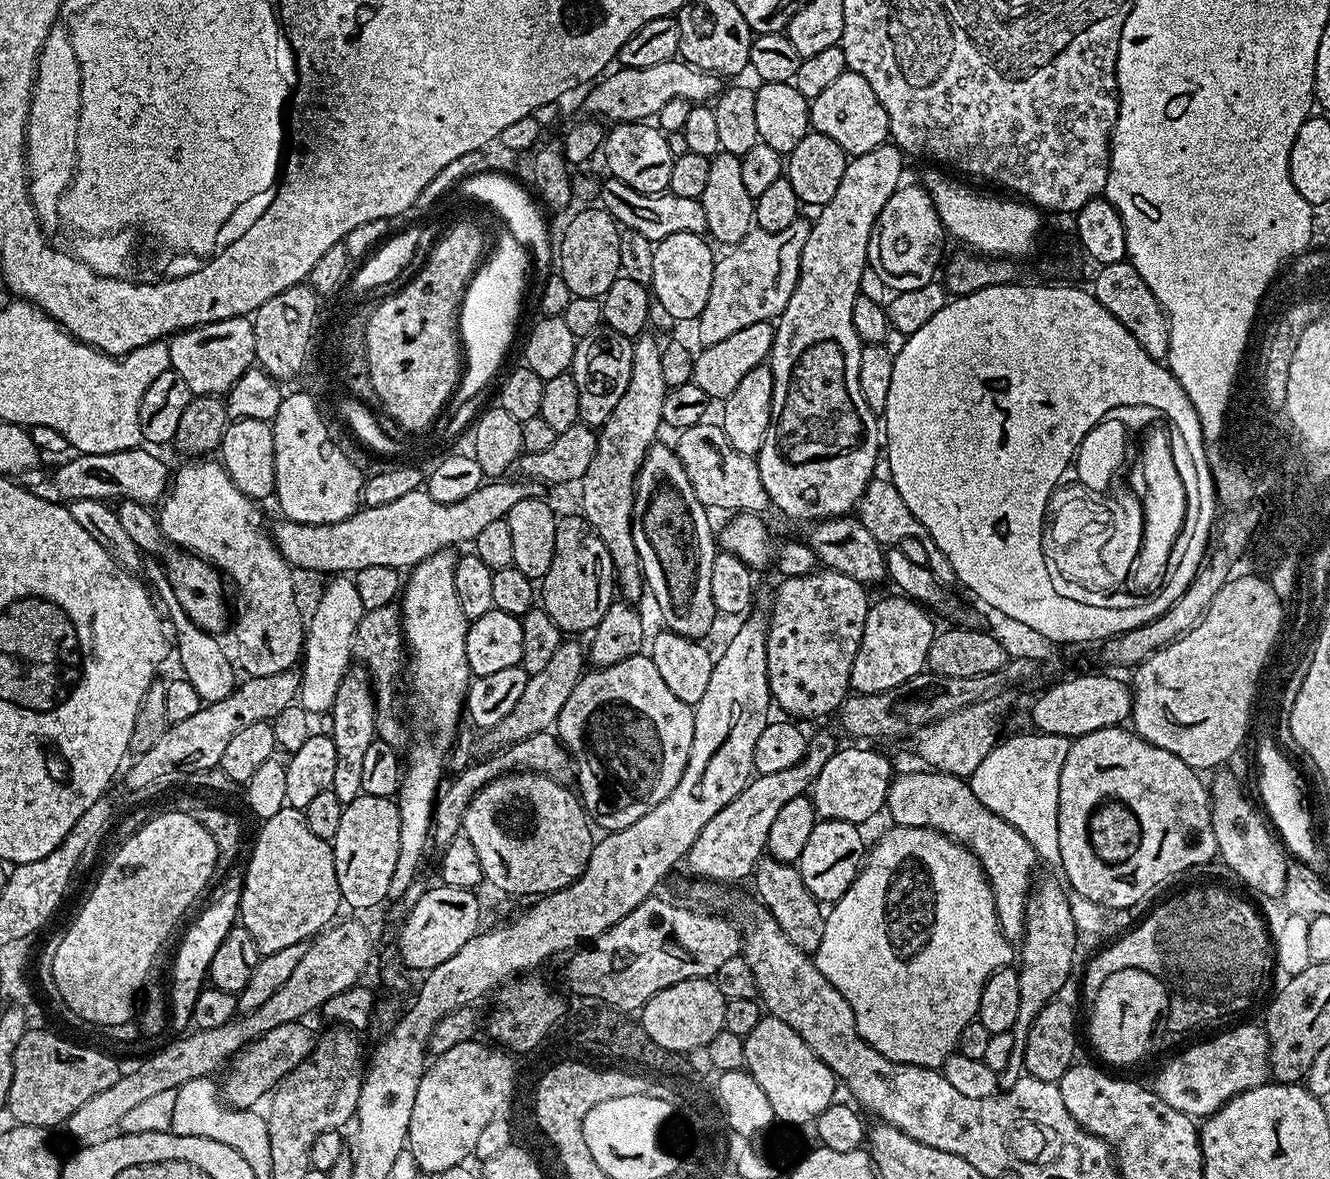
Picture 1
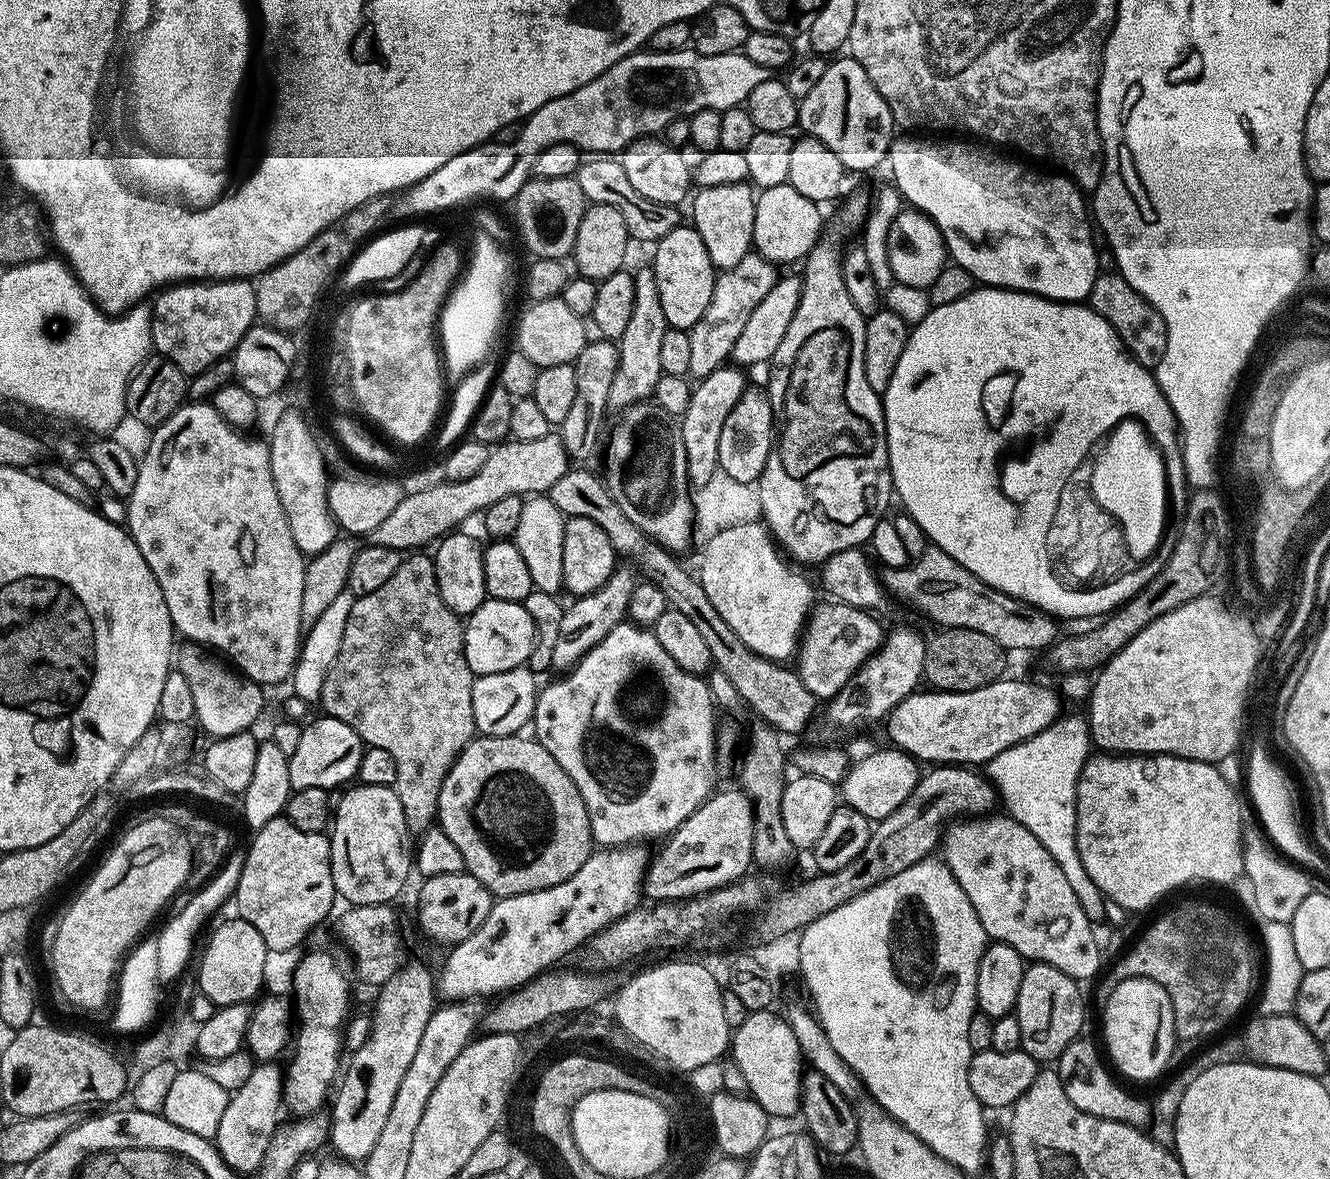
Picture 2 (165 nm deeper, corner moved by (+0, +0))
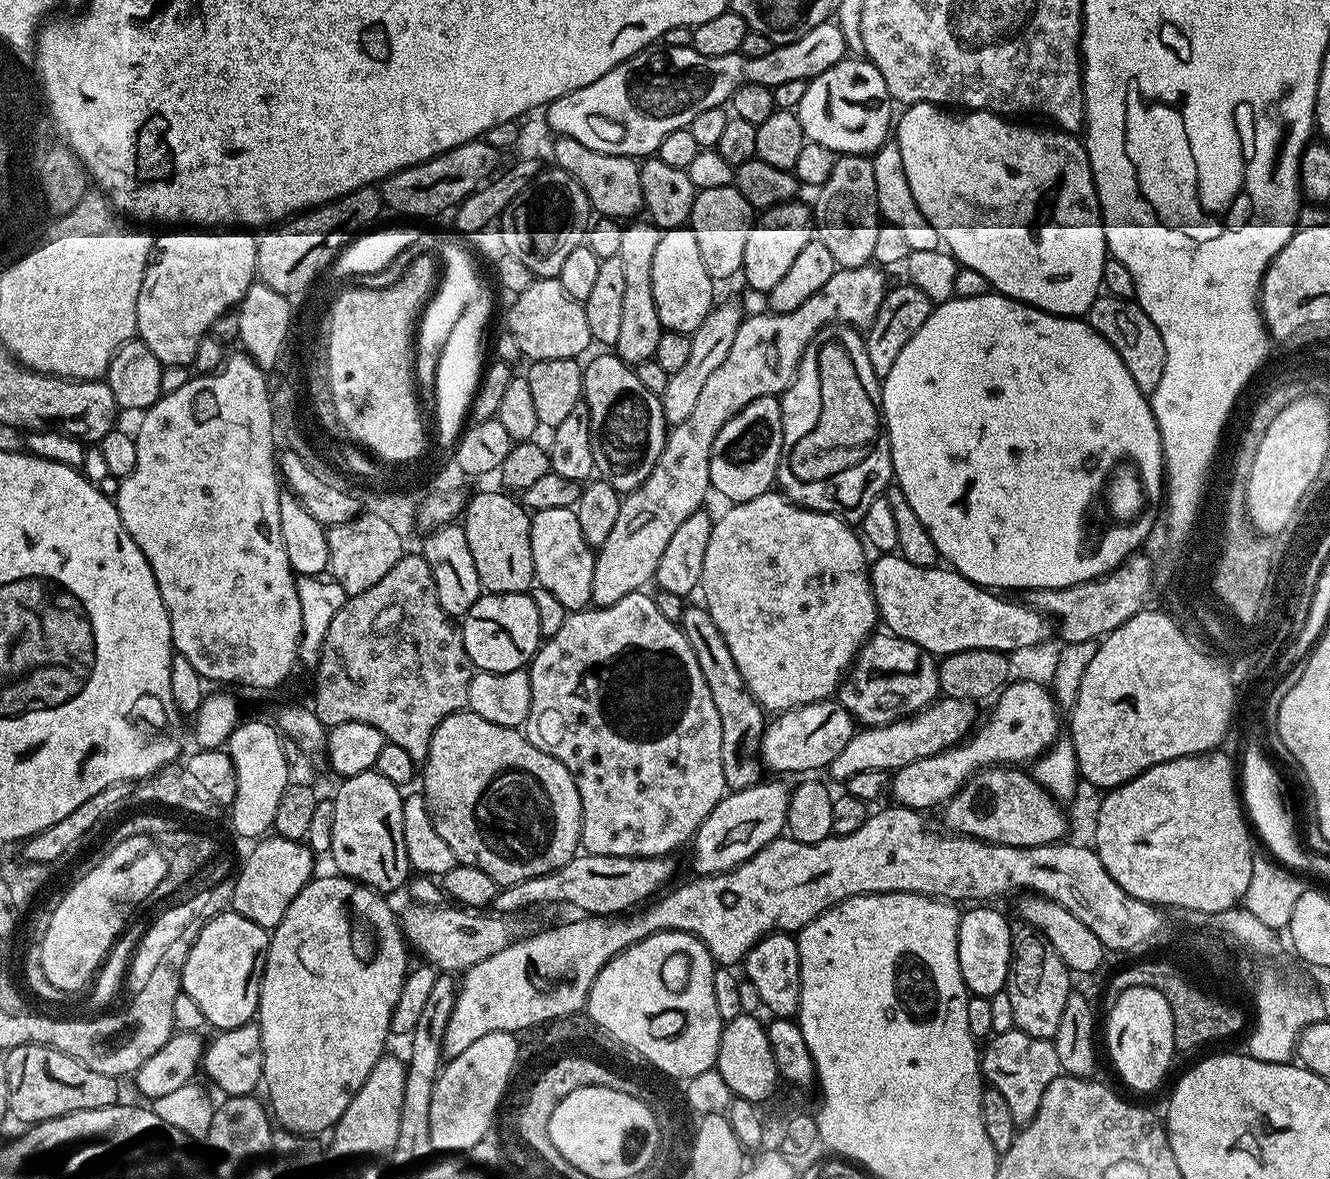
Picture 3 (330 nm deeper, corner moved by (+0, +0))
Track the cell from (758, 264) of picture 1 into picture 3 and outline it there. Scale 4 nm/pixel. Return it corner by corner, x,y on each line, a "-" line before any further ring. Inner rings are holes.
717,303
709,314
690,335
690,359
682,365
682,370
671,373
666,382
666,390
660,395
661,405
669,425
675,426
686,422
686,418
694,410
700,397
703,384
710,379
710,374
722,366
726,354
730,354
730,346
734,346
734,338
738,335
738,326
742,319
742,311
736,304

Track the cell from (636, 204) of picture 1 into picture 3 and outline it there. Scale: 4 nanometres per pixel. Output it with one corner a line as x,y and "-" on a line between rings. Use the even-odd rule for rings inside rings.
556,136
553,161
555,167
570,174
584,187
593,213
601,212
598,214
604,218
619,218
618,216
632,216
643,209
640,164
633,157
602,154
598,150
590,150
590,146
582,146
582,142
574,142
574,138
569,136

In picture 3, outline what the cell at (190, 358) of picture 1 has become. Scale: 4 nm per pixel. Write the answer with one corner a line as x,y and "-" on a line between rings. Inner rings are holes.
168,230
165,236
157,235
154,240
155,259
149,264
146,274
142,278
142,290
138,294
138,310
136,311
136,336
160,359
161,364
169,365
191,365
198,354
199,343
204,336
211,333
214,325
223,320
227,312
233,311
239,305
240,299
250,290
252,284
257,283
256,263
258,262
257,237
248,230

